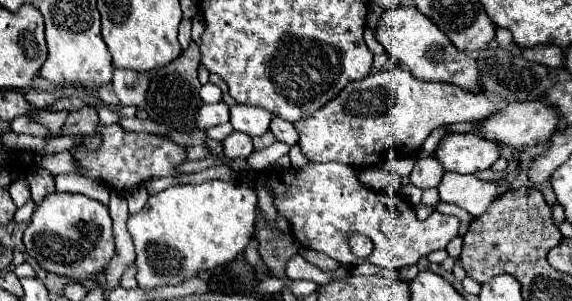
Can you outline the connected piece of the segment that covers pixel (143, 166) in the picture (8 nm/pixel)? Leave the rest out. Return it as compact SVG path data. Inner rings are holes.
M117 125L111 127L99 127L97 133L103 135L103 143L97 151L89 153L83 147L71 149L73 157L81 163L83 175L91 179L101 179L105 181L111 189L119 193L127 193L133 187L155 179L155 177L177 177L179 173L173 171L177 163L187 161L185 159L185 147L175 145L169 139L157 137L157 135L147 135L147 133L125 133Z

